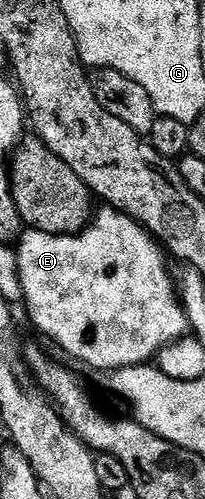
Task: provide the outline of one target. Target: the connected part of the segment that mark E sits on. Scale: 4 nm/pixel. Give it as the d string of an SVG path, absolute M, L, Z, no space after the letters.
M109 205L101 209L93 212L90 222L77 235L23 230L16 243L16 254L24 307L30 310L31 321L60 350L98 371L109 373L122 367L149 364L168 344L178 342L187 334L188 324L175 280L170 280L166 272L159 244L134 219Z

